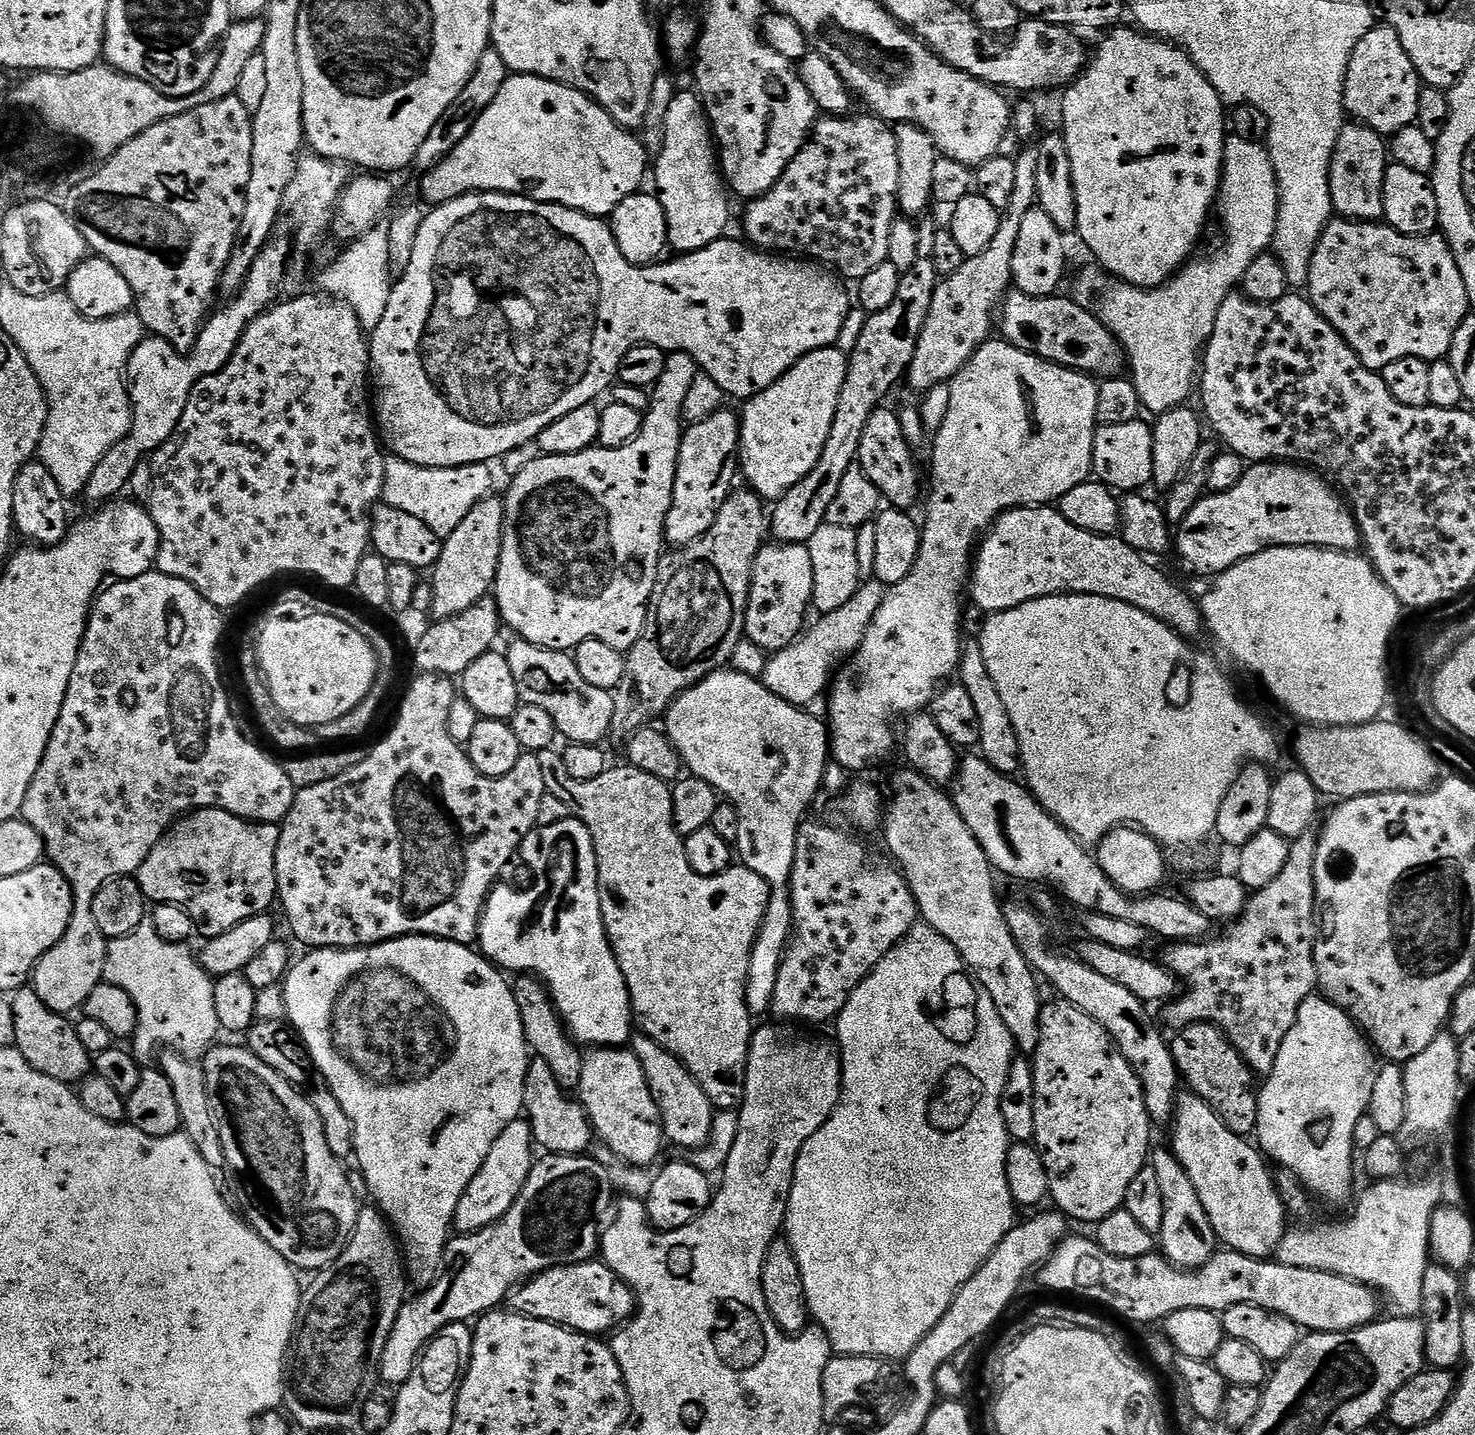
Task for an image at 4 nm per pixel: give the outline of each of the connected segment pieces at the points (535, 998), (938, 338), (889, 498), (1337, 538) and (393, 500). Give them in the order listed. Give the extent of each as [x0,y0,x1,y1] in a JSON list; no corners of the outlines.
[[514,974,584,1089],[906,146,1038,394],[856,406,920,510],[1174,462,1360,577],[383,454,493,539]]

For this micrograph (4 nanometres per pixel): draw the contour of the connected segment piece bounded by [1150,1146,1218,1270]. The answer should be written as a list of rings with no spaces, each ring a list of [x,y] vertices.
[[[1171,1147],[1158,1148],[1150,1156],[1150,1166],[1158,1178],[1158,1186],[1162,1186],[1164,1202],[1164,1221],[1158,1233],[1158,1244],[1163,1255],[1167,1256],[1173,1264],[1189,1270],[1198,1268],[1211,1256],[1216,1255],[1218,1237],[1206,1214],[1206,1206],[1202,1206],[1202,1198],[1198,1196],[1198,1190],[1190,1180],[1190,1174],[1181,1166]]]

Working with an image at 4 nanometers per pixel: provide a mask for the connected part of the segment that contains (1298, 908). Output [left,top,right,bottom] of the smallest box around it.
[1162,831,1318,1078]

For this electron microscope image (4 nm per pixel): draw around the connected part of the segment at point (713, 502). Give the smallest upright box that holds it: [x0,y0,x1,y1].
[664,411,740,548]

